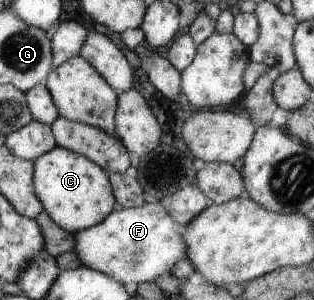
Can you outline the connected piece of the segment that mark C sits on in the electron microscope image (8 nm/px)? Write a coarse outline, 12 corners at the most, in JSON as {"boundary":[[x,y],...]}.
{"boundary":[[59,145],[34,162],[34,191],[72,235],[117,206],[106,171]]}

